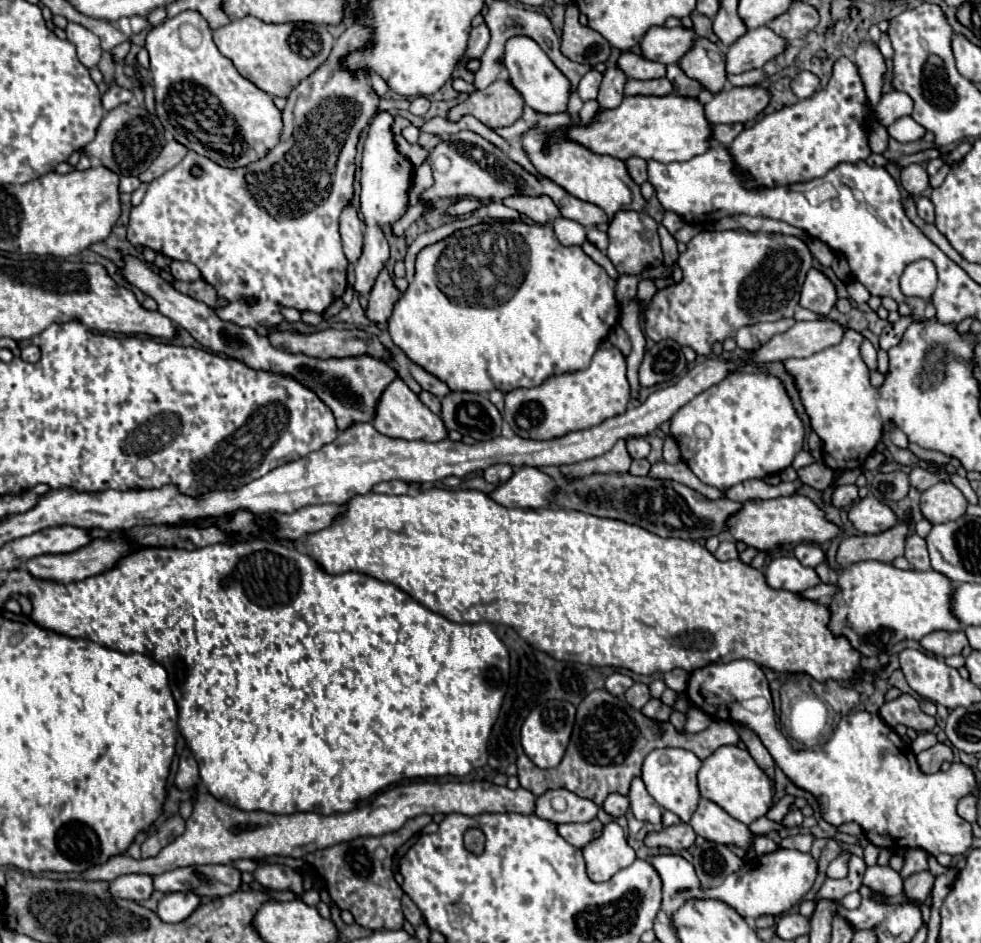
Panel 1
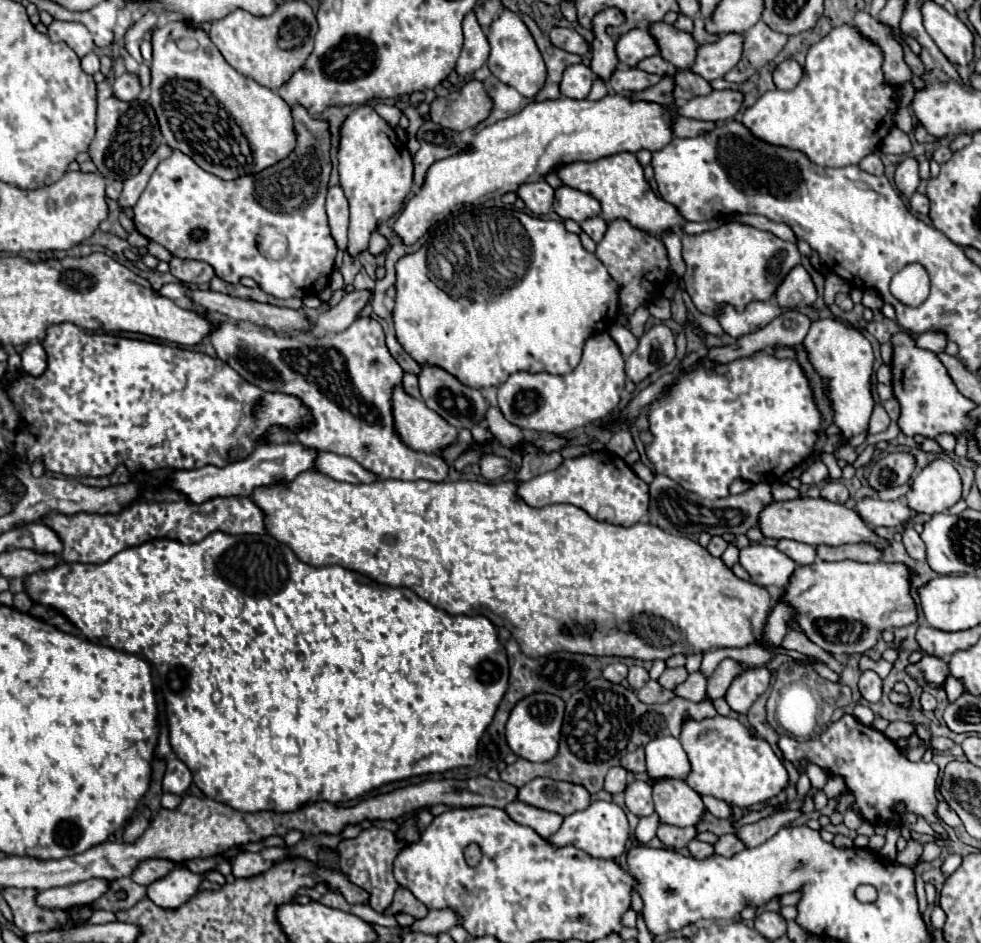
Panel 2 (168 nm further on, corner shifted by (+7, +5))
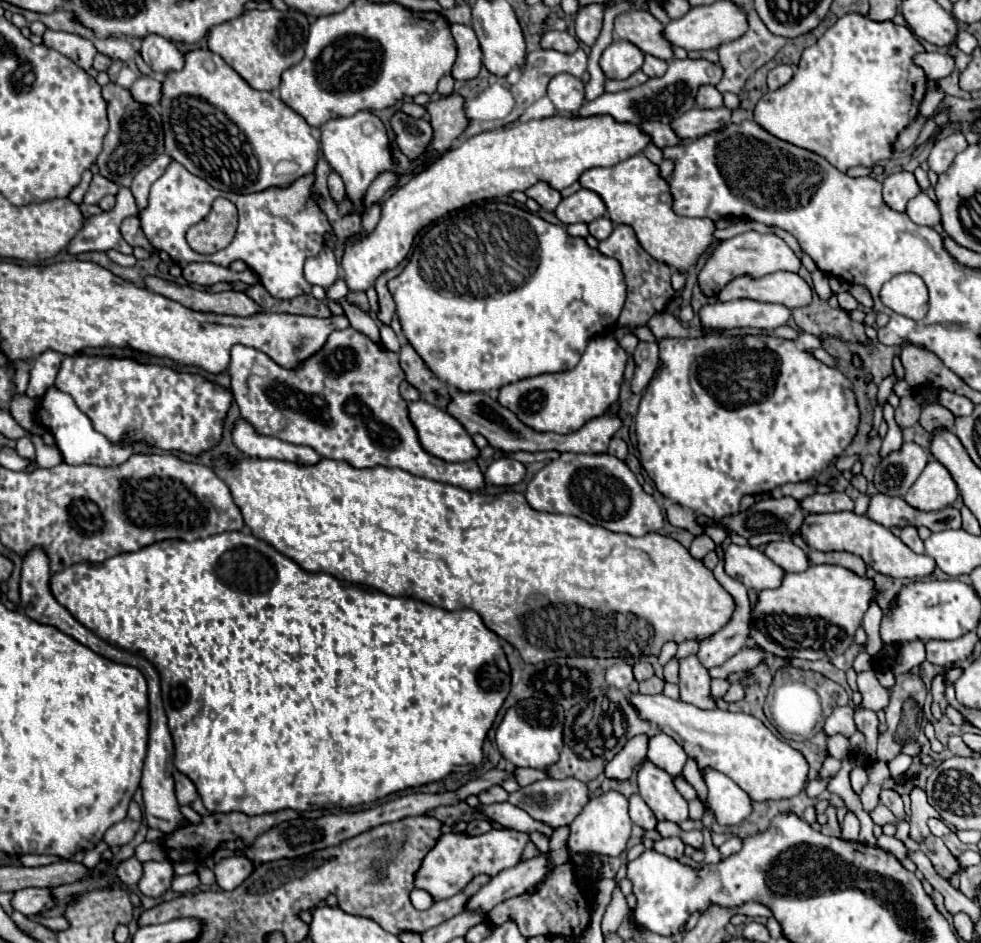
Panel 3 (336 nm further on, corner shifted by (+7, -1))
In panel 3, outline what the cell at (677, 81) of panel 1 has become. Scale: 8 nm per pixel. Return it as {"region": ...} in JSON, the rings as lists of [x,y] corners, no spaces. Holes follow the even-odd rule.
{"region":[[[704,84],[698,88],[698,94],[696,94],[696,104],[700,108],[720,108],[722,106],[722,94],[710,86],[710,84]]]}

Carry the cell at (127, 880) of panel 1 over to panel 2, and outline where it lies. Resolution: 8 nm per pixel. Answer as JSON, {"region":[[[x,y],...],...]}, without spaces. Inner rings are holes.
{"region":[[[100,878],[84,880],[72,886],[58,886],[58,888],[48,888],[40,890],[36,894],[36,904],[40,908],[48,910],[66,910],[82,904],[90,904],[96,898],[100,898],[108,890],[108,882]]]}

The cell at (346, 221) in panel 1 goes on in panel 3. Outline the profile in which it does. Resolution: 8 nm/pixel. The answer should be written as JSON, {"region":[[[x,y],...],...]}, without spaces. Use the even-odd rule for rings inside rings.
{"region":[[[332,172],[330,176],[328,176],[328,190],[330,190],[330,198],[336,202],[336,204],[340,204],[342,200],[344,200],[344,182],[342,182],[342,178],[336,174],[336,172]]]}

